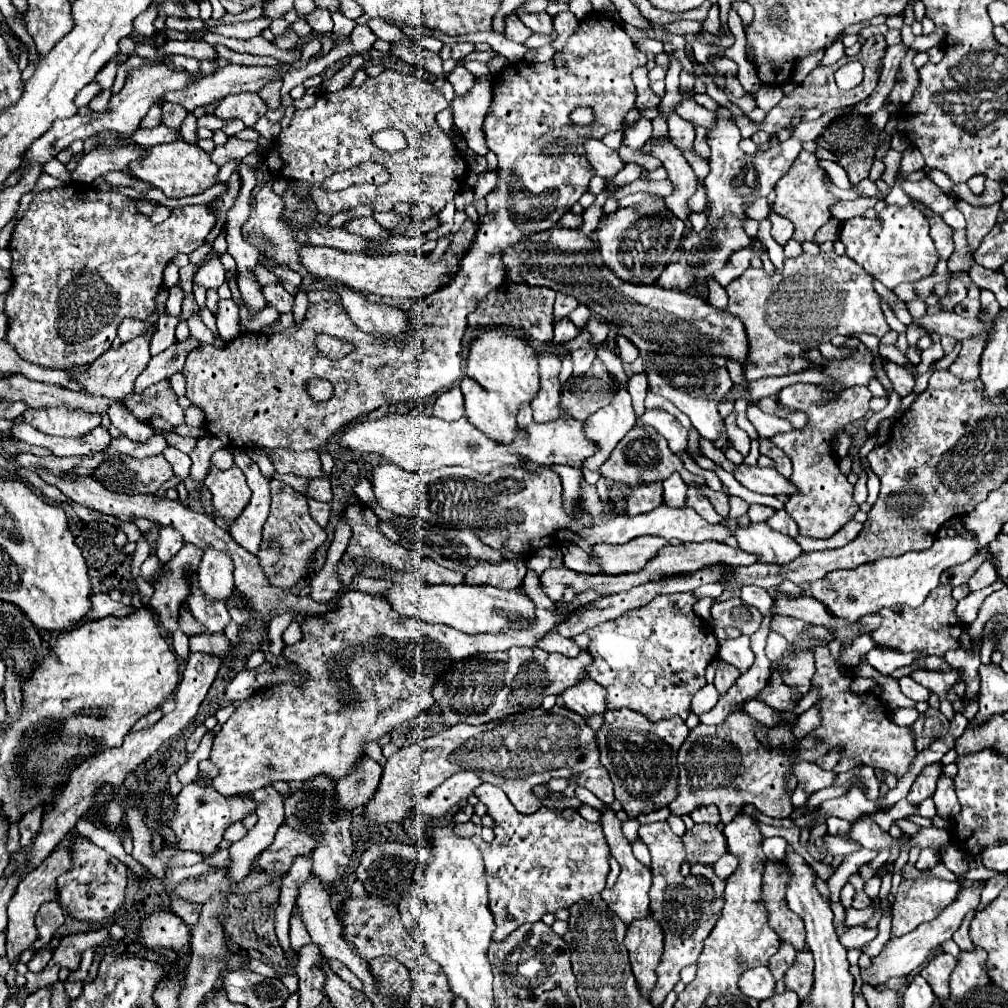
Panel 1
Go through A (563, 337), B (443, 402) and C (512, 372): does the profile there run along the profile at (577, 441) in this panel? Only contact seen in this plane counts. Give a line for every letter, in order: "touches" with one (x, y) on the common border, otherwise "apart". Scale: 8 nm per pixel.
A: apart
B: touches (445, 420)
C: touches (487, 435)

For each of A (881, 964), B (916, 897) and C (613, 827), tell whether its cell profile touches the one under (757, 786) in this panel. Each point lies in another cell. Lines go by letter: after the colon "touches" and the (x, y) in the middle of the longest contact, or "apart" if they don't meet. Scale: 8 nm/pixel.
A: apart
B: apart
C: apart

